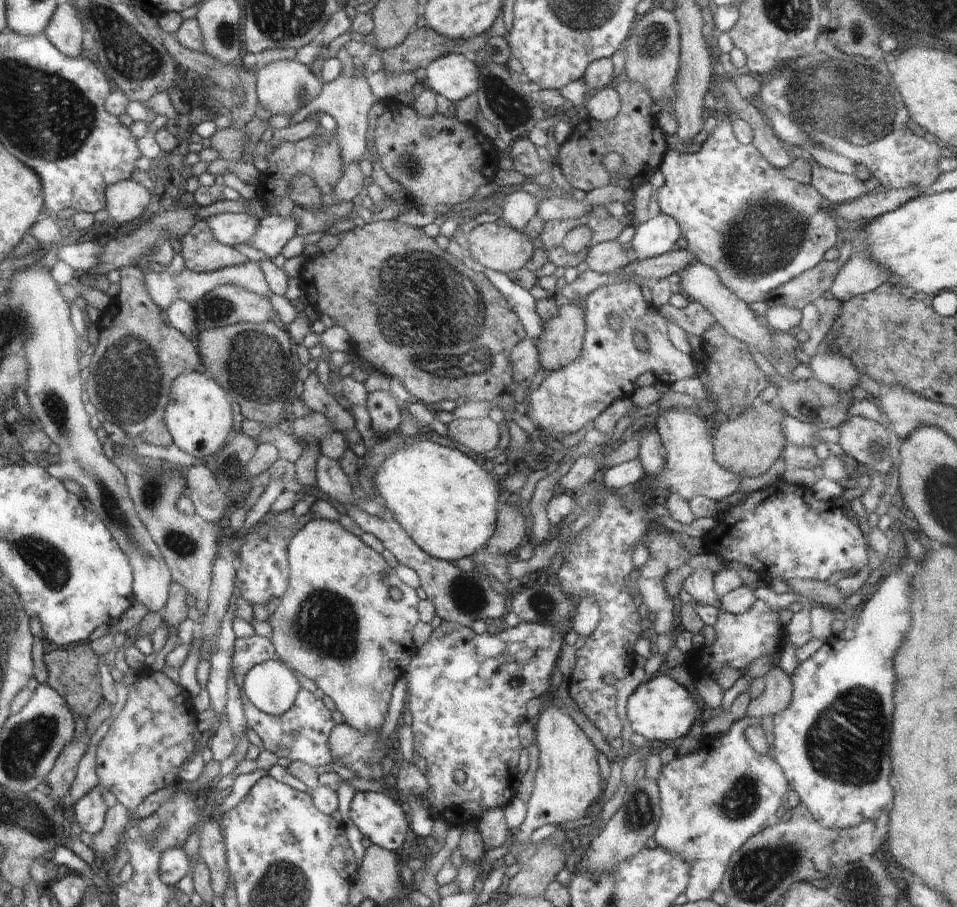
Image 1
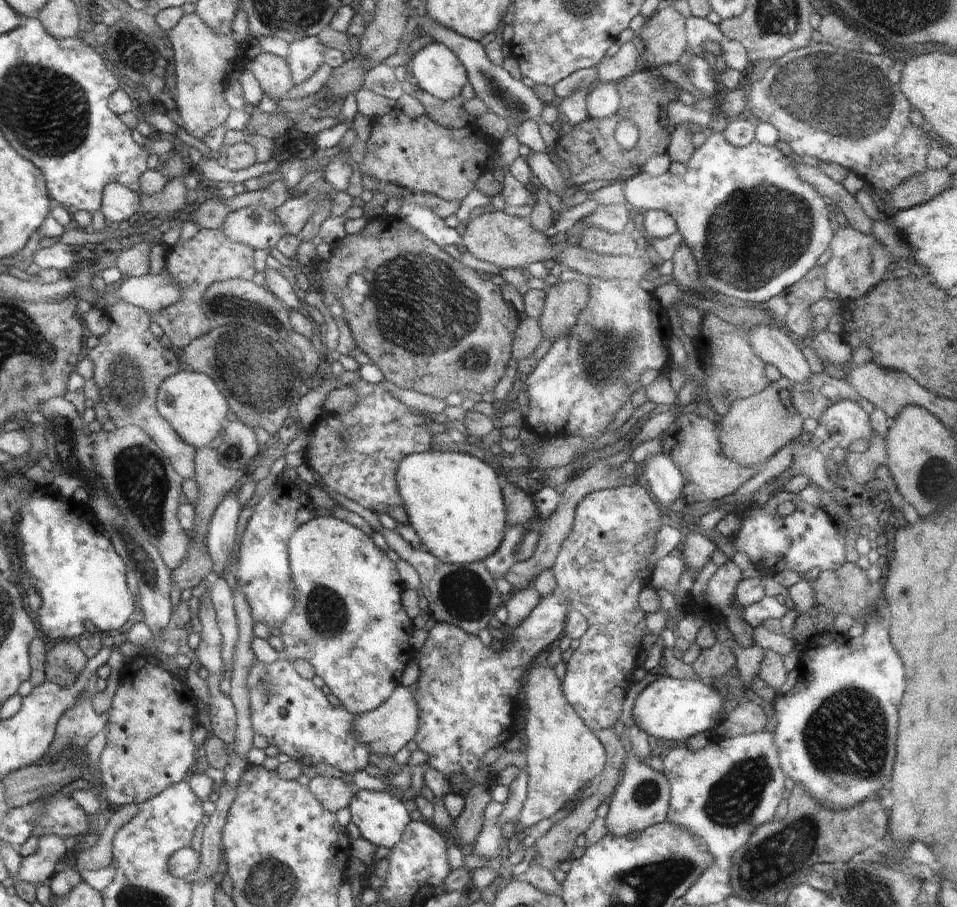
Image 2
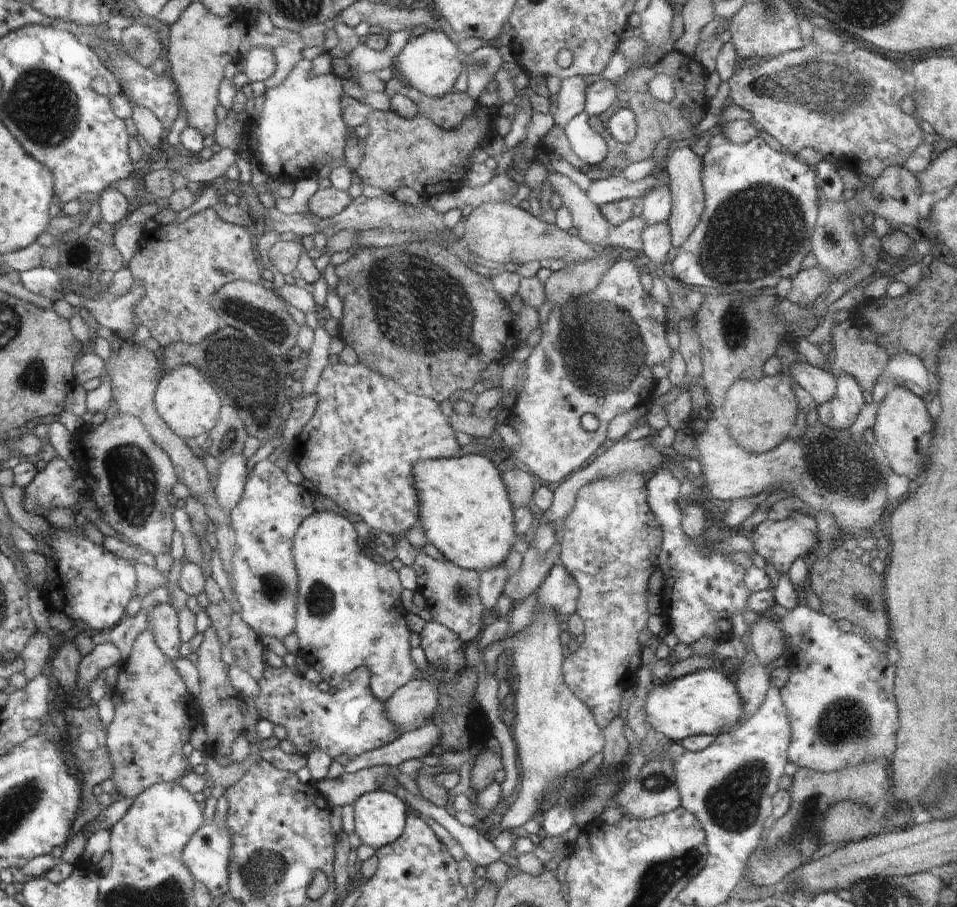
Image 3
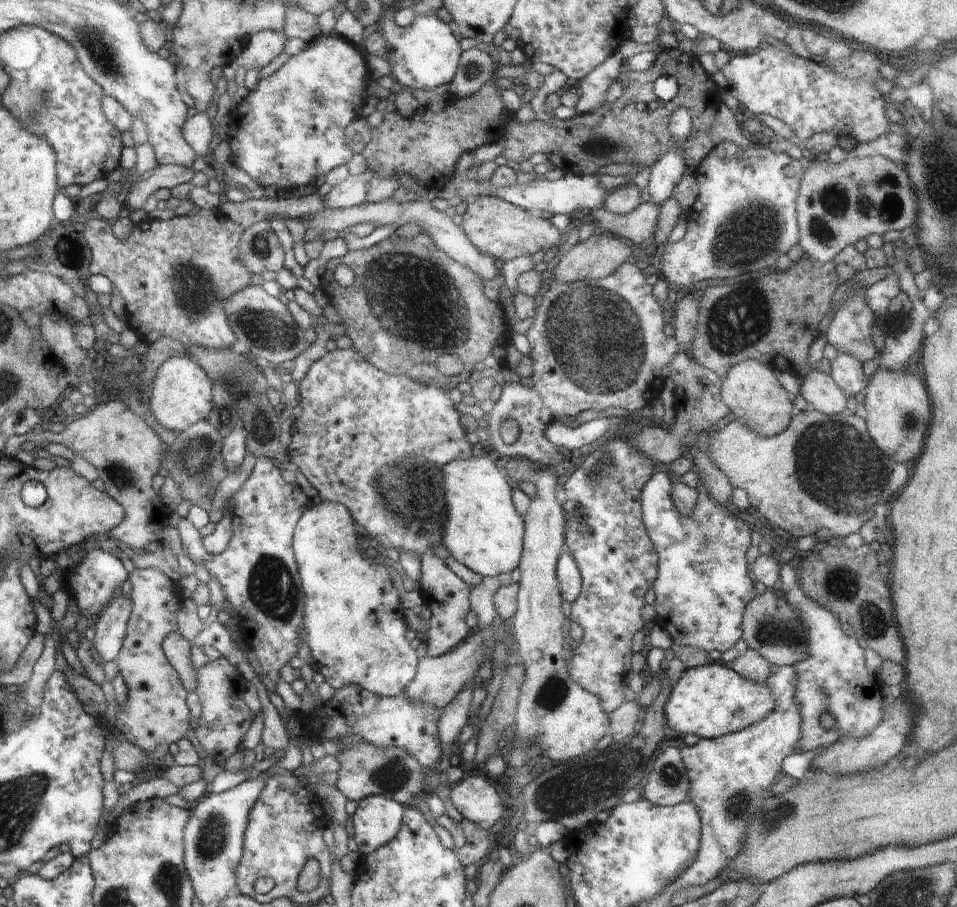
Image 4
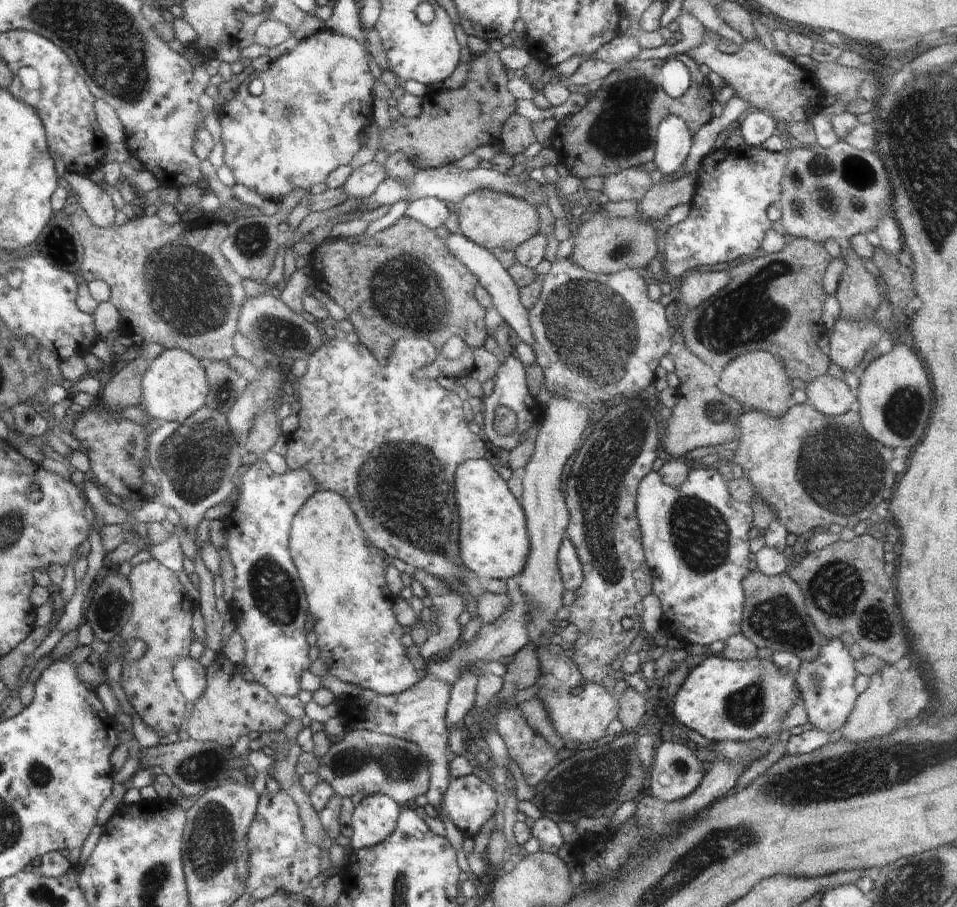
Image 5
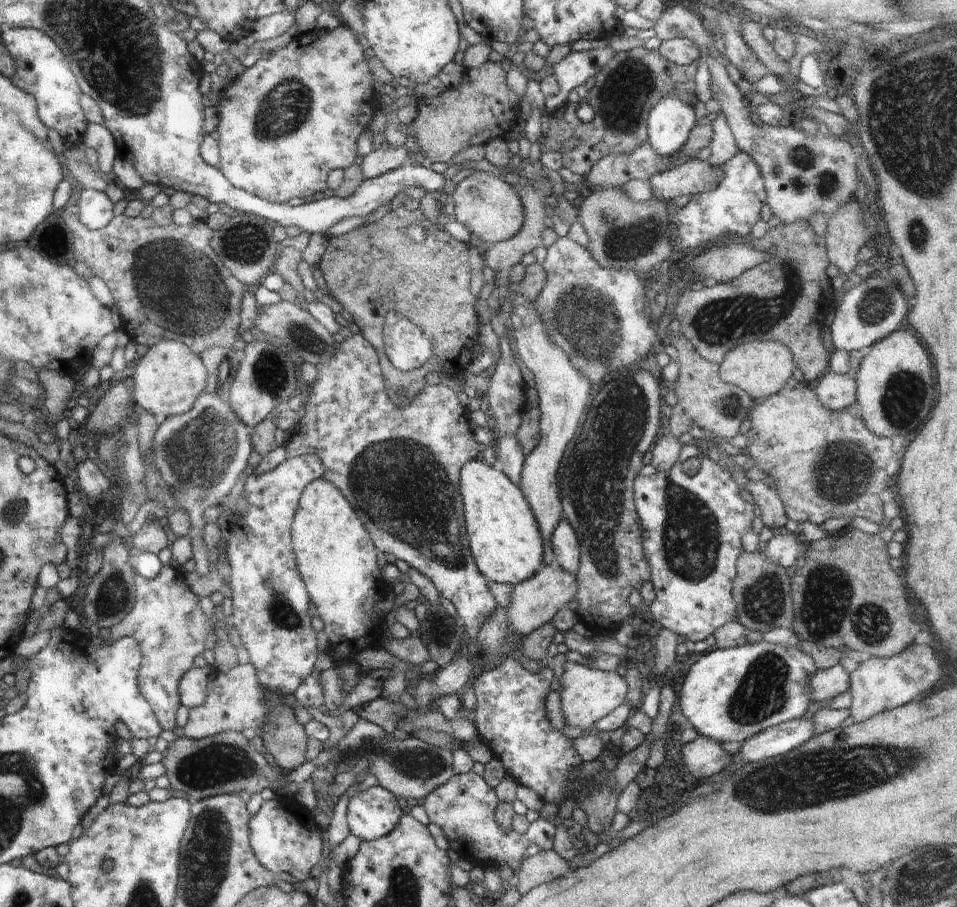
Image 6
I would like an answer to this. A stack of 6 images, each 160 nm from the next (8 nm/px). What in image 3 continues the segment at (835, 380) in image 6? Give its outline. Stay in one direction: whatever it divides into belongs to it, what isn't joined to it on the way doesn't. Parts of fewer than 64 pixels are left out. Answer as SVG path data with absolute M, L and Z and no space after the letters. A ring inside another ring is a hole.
M800 359L793 363L790 371L794 380L810 393L817 405L828 404L837 391L837 382L825 368L826 366L815 367Z

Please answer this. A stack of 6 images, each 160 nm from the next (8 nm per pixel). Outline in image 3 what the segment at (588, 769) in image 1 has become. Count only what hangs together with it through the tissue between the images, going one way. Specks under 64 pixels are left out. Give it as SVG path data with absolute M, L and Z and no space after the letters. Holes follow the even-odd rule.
M539 596L534 604L533 617L522 634L513 637L505 637L489 644L483 651L483 657L487 670L495 674L497 670L497 657L503 652L511 655L510 664L515 665L518 672L518 689L515 694L515 712L513 724L513 740L517 748L518 769L520 770L520 782L517 792L512 800L505 806L503 817L496 819L486 835L486 839L493 841L502 831L513 831L522 833L522 827L538 810L540 810L540 800L543 800L547 789L558 778L568 777L576 768L586 764L592 756L602 752L604 737L600 730L596 728L597 721L594 720L593 713L574 693L569 689L564 681L564 652L561 649L558 636L563 626L558 626L556 617L539 604Z

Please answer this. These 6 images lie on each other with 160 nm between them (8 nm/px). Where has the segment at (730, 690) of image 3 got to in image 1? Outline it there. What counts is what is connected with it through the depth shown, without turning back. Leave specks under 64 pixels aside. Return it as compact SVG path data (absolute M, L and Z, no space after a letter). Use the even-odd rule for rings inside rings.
M656 674L647 682L641 683L629 696L627 701L627 718L630 720L633 732L644 736L647 740L661 740L662 742L672 742L674 738L682 738L694 724L694 720L698 718L698 706L694 702L694 698L688 694L688 690L684 686L680 686L675 680L669 676Z

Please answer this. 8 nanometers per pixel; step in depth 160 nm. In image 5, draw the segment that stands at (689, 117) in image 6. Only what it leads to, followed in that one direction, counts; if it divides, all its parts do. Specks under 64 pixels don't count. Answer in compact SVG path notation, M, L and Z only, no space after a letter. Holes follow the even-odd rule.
M670 115L659 125L653 161L664 176L672 176L685 163L692 137L687 122L679 116Z

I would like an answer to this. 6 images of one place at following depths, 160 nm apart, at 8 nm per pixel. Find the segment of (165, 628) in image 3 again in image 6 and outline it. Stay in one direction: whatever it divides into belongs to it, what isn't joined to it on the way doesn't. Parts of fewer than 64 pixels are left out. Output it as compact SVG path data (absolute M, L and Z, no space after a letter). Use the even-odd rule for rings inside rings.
M210 667L190 668L180 680L180 697L182 704L188 708L202 706L207 697L207 684L212 674Z

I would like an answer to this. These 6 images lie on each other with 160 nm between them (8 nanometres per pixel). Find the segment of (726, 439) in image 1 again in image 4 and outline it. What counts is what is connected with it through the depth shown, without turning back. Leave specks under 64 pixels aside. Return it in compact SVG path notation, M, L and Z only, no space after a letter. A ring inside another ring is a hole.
M754 359L745 360L729 368L723 383L725 403L729 405L730 412L737 417L736 420L745 424L756 434L768 438L775 437L786 431L794 415L799 412L794 407L795 395L790 392L790 388L786 388L786 384L782 384L782 380L778 380L778 372L775 372L775 370L778 369L767 367Z

